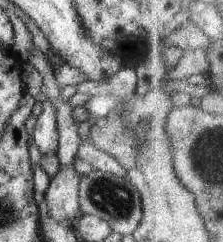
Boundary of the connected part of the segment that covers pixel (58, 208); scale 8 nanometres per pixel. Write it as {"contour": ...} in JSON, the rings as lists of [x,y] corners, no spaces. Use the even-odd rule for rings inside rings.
{"contour":[[[73,166],[60,168],[49,183],[45,199],[48,214],[60,224],[75,222],[80,210],[79,190],[80,176]]]}

